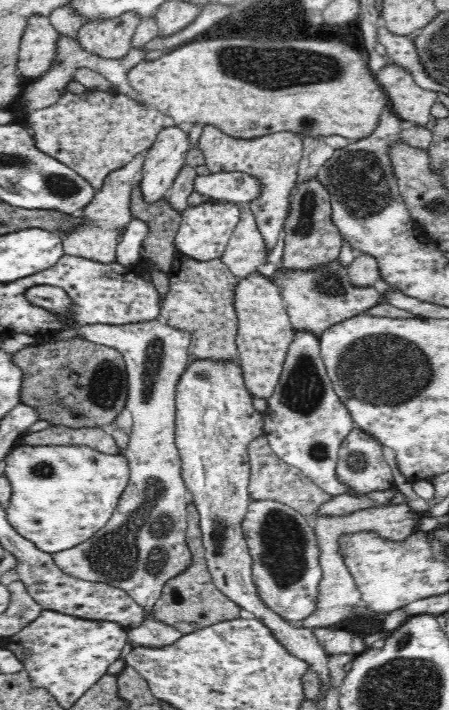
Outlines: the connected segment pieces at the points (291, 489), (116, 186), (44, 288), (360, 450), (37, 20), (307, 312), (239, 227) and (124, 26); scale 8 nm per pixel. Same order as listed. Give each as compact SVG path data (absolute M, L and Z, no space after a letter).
M264 434L251 441L247 453L251 466L249 478L249 497L255 500L273 500L287 504L290 508L309 518L314 516L315 510L327 501L331 494L318 488L301 470L284 462L269 445L269 440Z
M146 151L138 153L127 165L106 175L101 189L95 192L92 202L79 213L87 216L88 221L76 226L72 231L61 234L64 253L104 264L116 261L117 244L122 228L133 219L130 211L132 186L136 178L140 180L138 172L142 172L145 156Z
M36 285L26 289L25 297L32 304L48 310L50 314L72 318L70 309L68 309L72 301L69 300L68 293L63 288L50 285Z
M354 428L342 441L335 468L337 479L351 488L351 495L356 498L366 497L374 490L390 490L395 488L392 470L382 455L382 444L372 435L360 428Z
M34 15L27 18L18 55L18 71L25 81L36 81L56 62L56 41L60 36L49 17Z
M338 259L330 261L327 265L318 265L309 271L277 269L275 277L270 279L279 288L294 330L305 330L318 337L330 326L362 315L364 311L376 306L381 298L373 286L352 285L348 267L340 264Z
M251 210L243 212L237 222L236 228L233 230L232 236L229 238L221 261L239 278L246 278L254 272L258 272L260 266L268 264L268 249L264 245L264 237L259 231L256 219Z
M136 13L88 19L78 30L76 39L89 53L110 60L120 60L133 47L133 34L142 21L142 17Z

